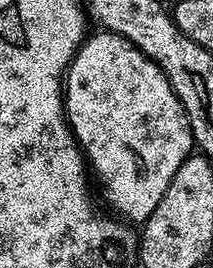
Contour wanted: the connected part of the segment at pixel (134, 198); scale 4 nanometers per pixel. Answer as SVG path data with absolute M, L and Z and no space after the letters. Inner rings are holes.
M97 31L94 37L93 34L86 36L77 48L77 54L73 56L69 68L66 69L63 78L63 96L65 98L65 120L68 121L69 129L73 132L73 140L79 146L81 152L85 154L85 160L92 176L96 180L97 177L101 180L101 185L105 188L106 203L114 209L112 212L118 218L121 216L126 217L129 221L145 222L151 215L151 211L155 211L155 207L159 207L159 199L163 199L163 191L167 191L171 179L175 179L175 171L179 171L179 167L191 156L195 149L191 127L187 123L187 115L183 111L183 103L179 103L167 75L163 75L161 68L147 55L143 55L143 51L139 51L139 47L135 47L135 43L131 43L123 35Z

